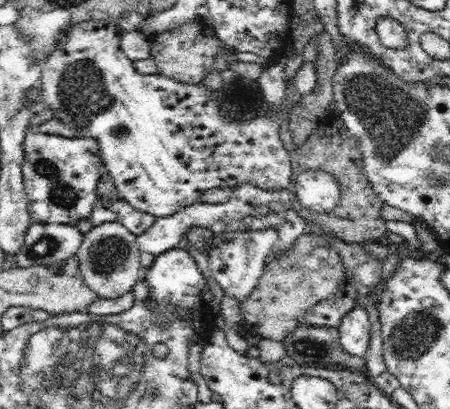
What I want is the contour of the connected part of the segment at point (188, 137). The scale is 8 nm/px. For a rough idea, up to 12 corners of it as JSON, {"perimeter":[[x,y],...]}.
{"perimeter":[[113,22],[60,35],[37,84],[165,217],[210,188],[287,188],[275,116],[139,74]]}

